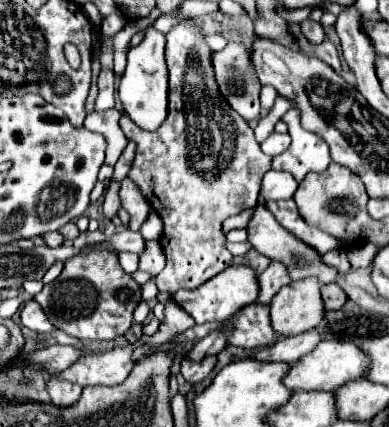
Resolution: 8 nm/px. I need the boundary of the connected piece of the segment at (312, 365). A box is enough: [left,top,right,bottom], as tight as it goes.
[286,341,370,391]

